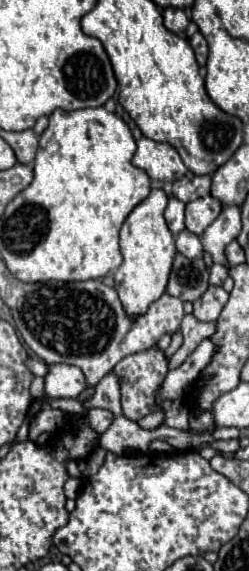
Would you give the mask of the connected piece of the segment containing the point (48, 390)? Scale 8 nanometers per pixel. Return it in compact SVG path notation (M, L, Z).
M50 365L50 373L46 375L44 397L40 399L40 403L46 405L52 399L78 399L78 395L86 389L88 383L80 367Z

